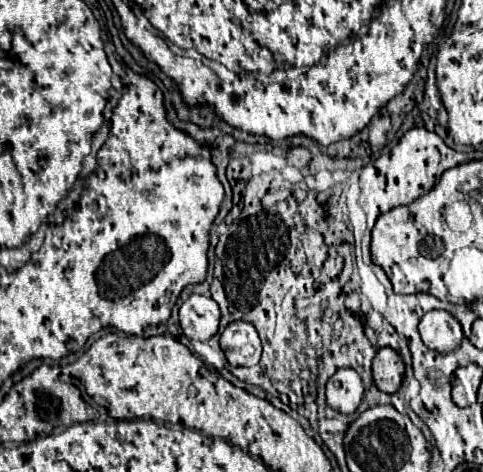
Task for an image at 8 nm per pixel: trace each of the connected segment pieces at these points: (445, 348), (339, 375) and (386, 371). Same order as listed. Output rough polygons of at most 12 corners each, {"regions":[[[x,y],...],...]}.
{"regions":[[[445,310],[419,322],[427,348],[447,354],[463,340],[461,324]],[[351,368],[327,382],[327,404],[353,414],[363,400],[363,382]],[[393,348],[373,358],[375,386],[397,392],[405,364]]]}

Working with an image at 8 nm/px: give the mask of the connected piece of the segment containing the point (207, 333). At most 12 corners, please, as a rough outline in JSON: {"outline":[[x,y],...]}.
{"outline":[[191,294],[179,308],[189,340],[209,340],[219,328],[211,296]]}

